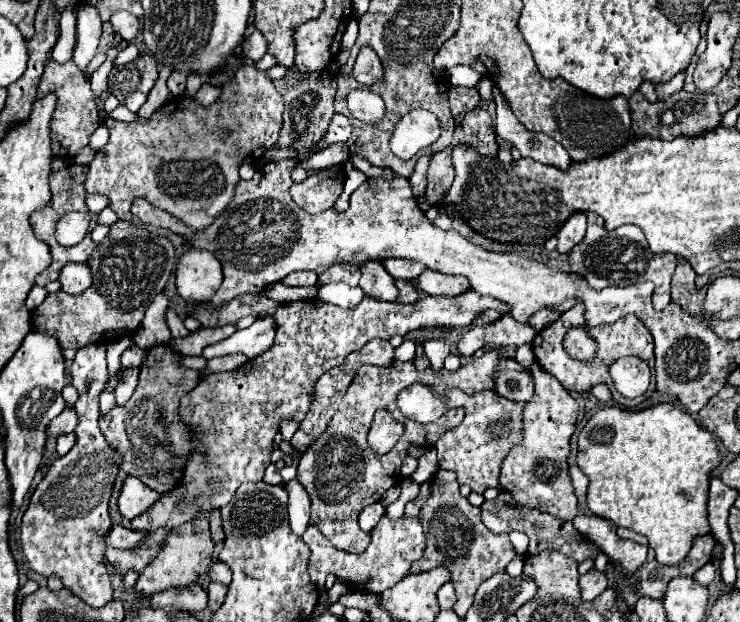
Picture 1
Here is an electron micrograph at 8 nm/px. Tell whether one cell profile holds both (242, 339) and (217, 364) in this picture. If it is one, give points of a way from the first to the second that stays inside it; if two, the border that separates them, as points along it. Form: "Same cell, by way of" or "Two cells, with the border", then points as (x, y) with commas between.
Two cells, with the border (208, 361), (216, 357), (234, 355), (234, 353), (241, 353), (242, 355), (250, 357), (250, 359)

